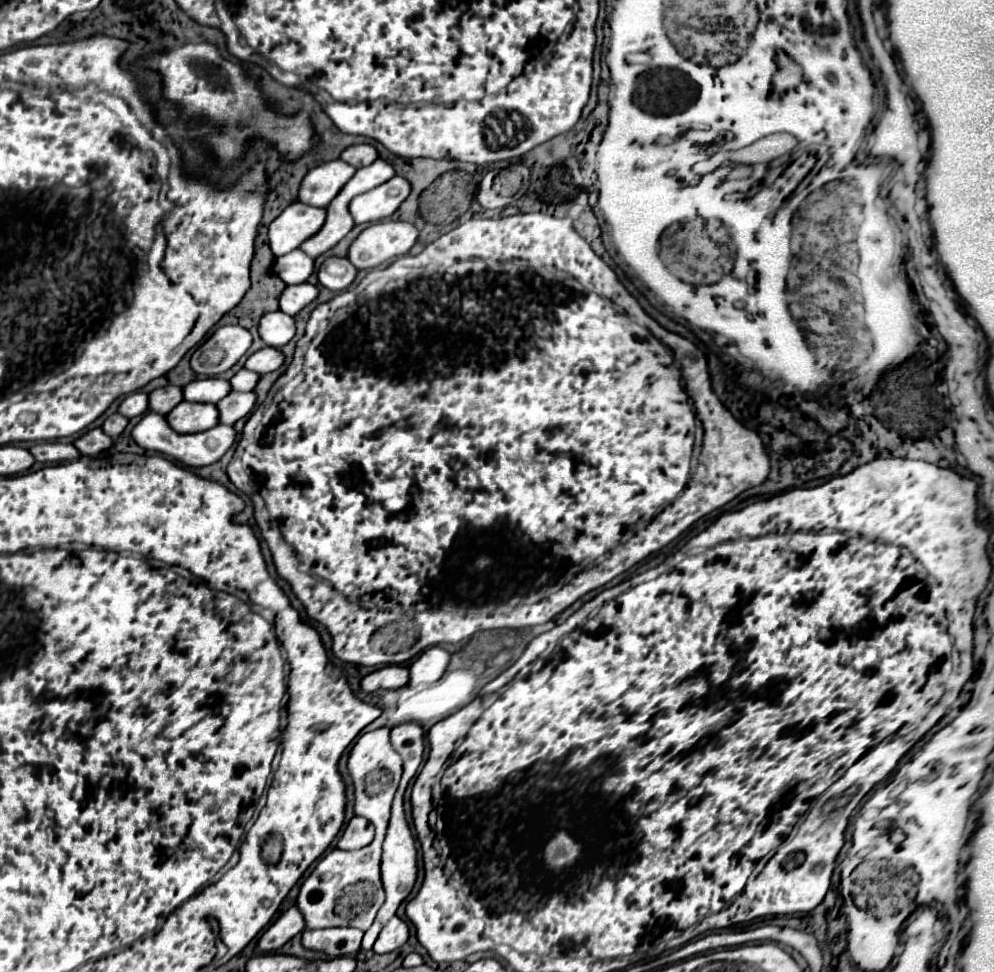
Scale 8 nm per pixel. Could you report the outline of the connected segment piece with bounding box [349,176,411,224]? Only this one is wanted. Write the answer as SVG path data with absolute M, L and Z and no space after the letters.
M393 176L391 180L379 184L377 188L355 196L349 204L349 212L355 220L355 224L377 222L377 220L389 218L401 206L401 202L407 198L409 190L411 190L411 186L405 178Z

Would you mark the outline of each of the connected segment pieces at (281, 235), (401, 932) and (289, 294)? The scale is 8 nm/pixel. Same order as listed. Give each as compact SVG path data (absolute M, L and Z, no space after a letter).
M301 202L289 204L269 226L269 246L275 256L299 248L325 222L323 208L311 208Z
M393 916L385 928L381 930L375 946L373 946L373 952L377 954L387 954L387 952L393 952L397 948L401 948L409 938L409 930L407 930L407 924L403 920L399 920L397 916Z
M309 282L303 284L295 284L295 286L287 286L281 296L279 296L279 308L289 314L295 316L301 308L305 308L313 298L317 296L317 288L311 286Z

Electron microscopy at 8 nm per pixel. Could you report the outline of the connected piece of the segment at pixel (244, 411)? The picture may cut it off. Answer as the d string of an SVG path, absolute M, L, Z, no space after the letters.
M231 392L231 394L227 394L221 402L217 402L219 424L233 426L239 418L247 416L253 406L255 406L255 394L253 392L249 392L249 394Z

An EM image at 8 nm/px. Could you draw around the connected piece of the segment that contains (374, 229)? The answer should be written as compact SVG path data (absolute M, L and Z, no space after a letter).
M377 222L353 240L347 258L357 270L369 270L395 256L407 254L417 236L417 228L409 222Z

